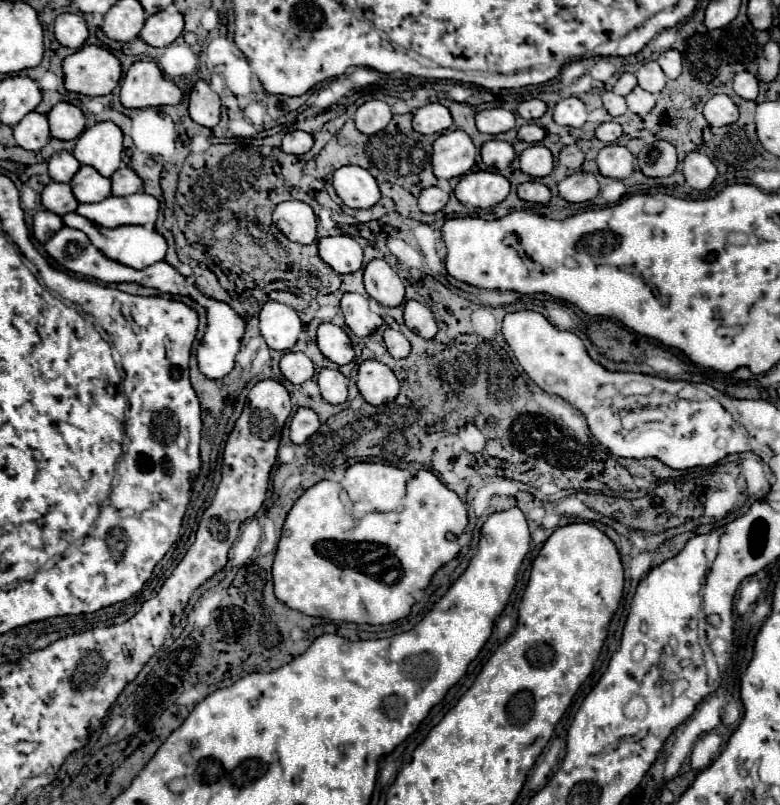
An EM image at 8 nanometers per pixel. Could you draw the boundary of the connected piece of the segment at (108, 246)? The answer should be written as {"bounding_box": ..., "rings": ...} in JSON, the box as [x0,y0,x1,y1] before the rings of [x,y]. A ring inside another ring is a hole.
{"bounding_box":[63,212,167,270],"rings":[[[77,212],[65,214],[63,220],[65,220],[65,226],[85,232],[89,236],[89,240],[93,240],[93,244],[97,248],[101,248],[101,252],[105,252],[105,256],[113,256],[113,260],[121,260],[121,264],[129,264],[131,268],[137,268],[137,270],[163,260],[167,254],[167,242],[163,238],[163,234],[159,234],[155,228],[145,228],[145,226],[105,228],[105,226],[99,226],[99,224],[87,220],[85,216],[81,216]]]}

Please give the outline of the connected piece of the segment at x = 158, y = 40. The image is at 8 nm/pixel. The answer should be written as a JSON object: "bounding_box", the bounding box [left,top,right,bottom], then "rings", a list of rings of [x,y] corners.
{"bounding_box":[141,12,183,46],"rings":[[[157,12],[147,16],[141,30],[141,38],[151,46],[167,46],[183,34],[183,14],[181,12]]]}

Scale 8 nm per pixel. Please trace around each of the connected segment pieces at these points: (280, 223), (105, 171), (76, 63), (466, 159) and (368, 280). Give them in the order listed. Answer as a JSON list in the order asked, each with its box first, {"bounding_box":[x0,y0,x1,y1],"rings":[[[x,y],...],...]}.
[{"bounding_box":[273,200,317,244],"rings":[[[299,200],[281,202],[273,212],[275,226],[297,244],[313,244],[317,240],[315,226],[317,218],[313,214],[313,208]]]},{"bounding_box":[73,122,123,176],"rings":[[[97,122],[87,128],[73,148],[75,158],[81,164],[97,168],[101,176],[111,176],[121,166],[123,132],[113,122]]]},{"bounding_box":[63,46,121,96],"rings":[[[83,46],[63,60],[65,88],[87,96],[109,94],[121,78],[119,58],[101,46]]]},{"bounding_box":[431,130,477,180],"rings":[[[455,130],[443,134],[433,144],[433,156],[431,156],[433,172],[437,178],[445,180],[455,176],[465,176],[475,164],[475,156],[477,148],[465,132]]]},{"bounding_box":[365,260,405,306],"rings":[[[371,260],[365,268],[365,290],[383,306],[401,306],[405,300],[401,278],[383,260]]]}]

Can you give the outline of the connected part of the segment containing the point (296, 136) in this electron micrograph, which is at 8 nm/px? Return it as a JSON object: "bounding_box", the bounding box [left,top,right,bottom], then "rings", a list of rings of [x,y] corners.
{"bounding_box":[281,130,315,154],"rings":[[[295,130],[295,132],[285,134],[281,148],[283,148],[283,152],[289,152],[289,154],[305,154],[313,148],[313,144],[315,144],[313,134],[303,132],[303,130]]]}

